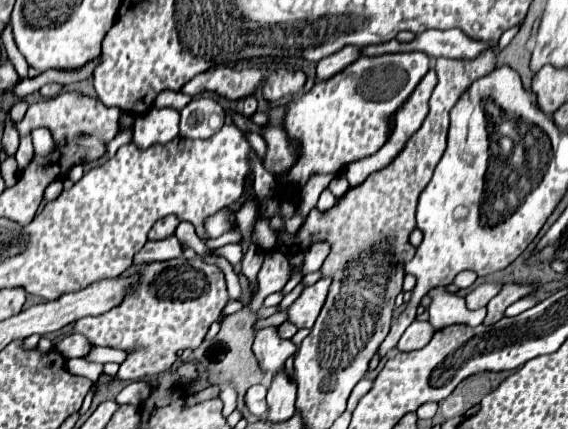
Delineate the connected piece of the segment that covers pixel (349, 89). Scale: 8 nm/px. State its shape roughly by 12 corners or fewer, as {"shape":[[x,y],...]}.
{"shape":[[361,56],[283,116],[301,188],[373,156],[429,70]]}

